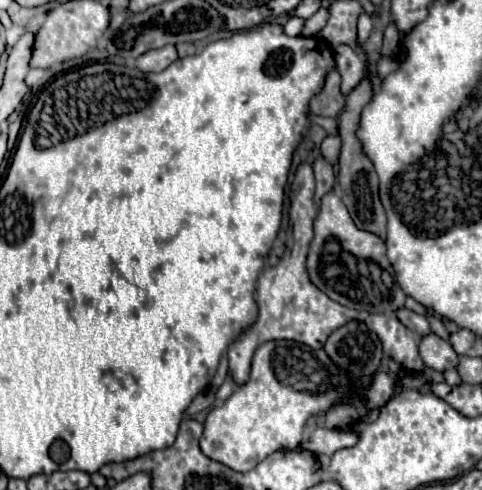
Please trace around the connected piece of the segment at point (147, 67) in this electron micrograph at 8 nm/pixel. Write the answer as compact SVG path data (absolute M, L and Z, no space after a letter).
M164 46L160 50L150 50L148 54L142 54L136 60L136 68L144 72L162 72L166 70L174 60L178 60L176 46Z

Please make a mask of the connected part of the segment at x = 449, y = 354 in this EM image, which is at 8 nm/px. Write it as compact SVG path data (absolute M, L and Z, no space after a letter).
M436 334L424 336L420 340L420 356L424 358L424 364L428 368L438 372L446 372L458 366L458 354L446 340L438 338Z

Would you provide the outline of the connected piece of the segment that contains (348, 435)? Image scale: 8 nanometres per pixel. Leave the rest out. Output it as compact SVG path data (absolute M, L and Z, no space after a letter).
M316 428L312 430L300 448L312 450L322 456L332 456L336 450L342 448L352 448L358 442L358 432L356 430L326 430L326 428Z

